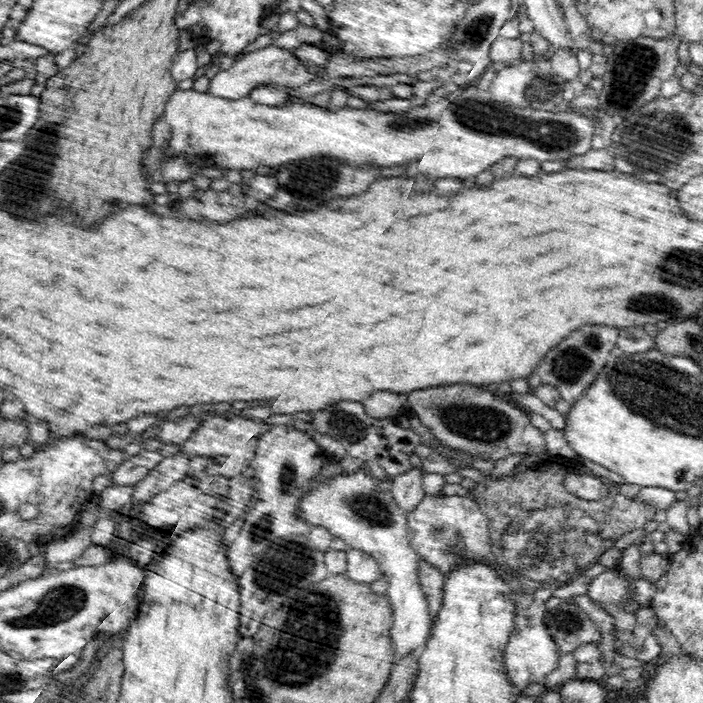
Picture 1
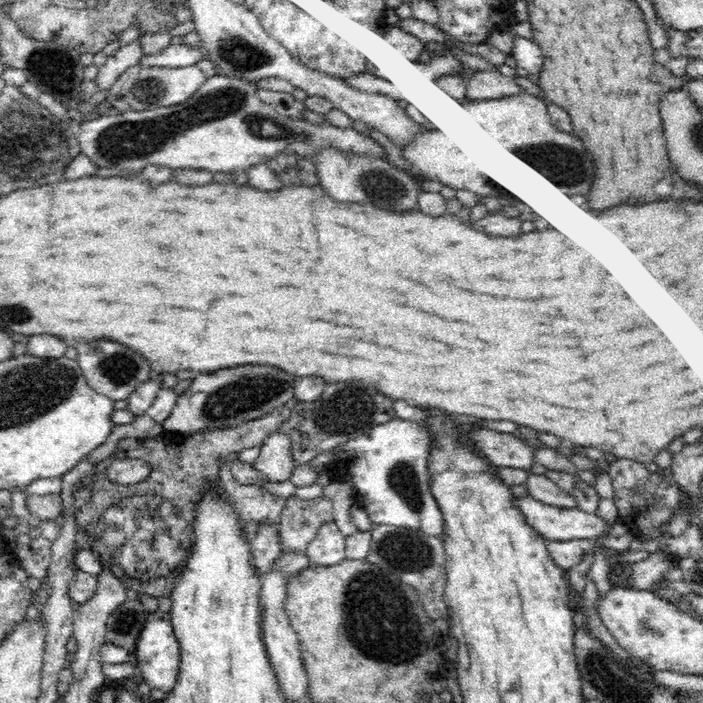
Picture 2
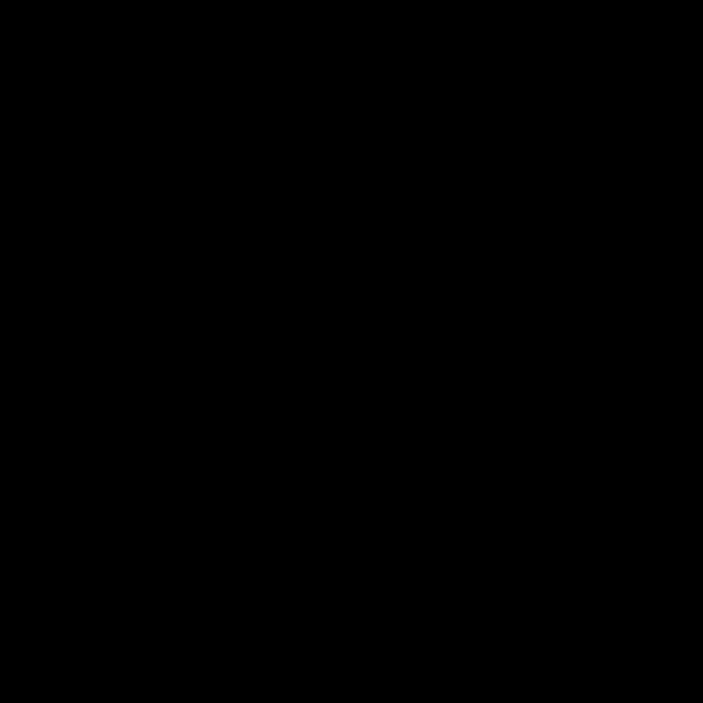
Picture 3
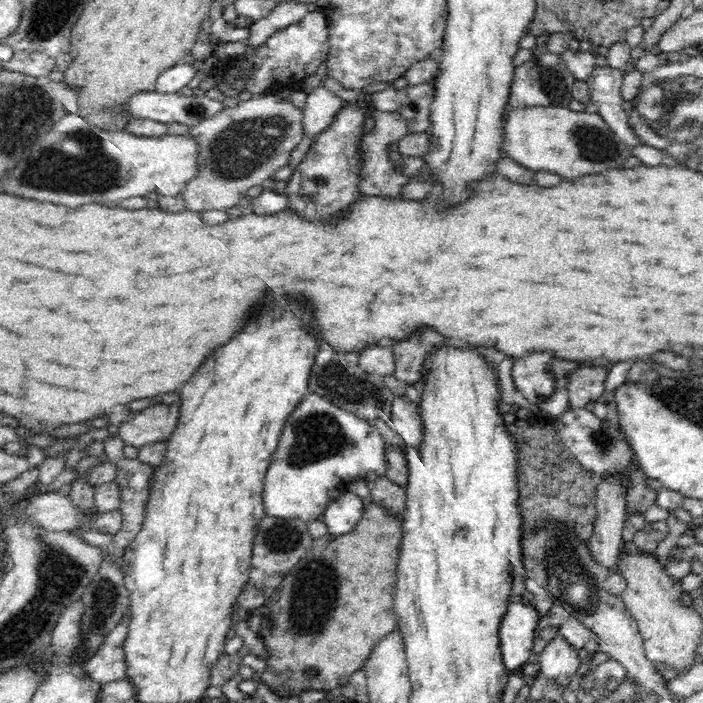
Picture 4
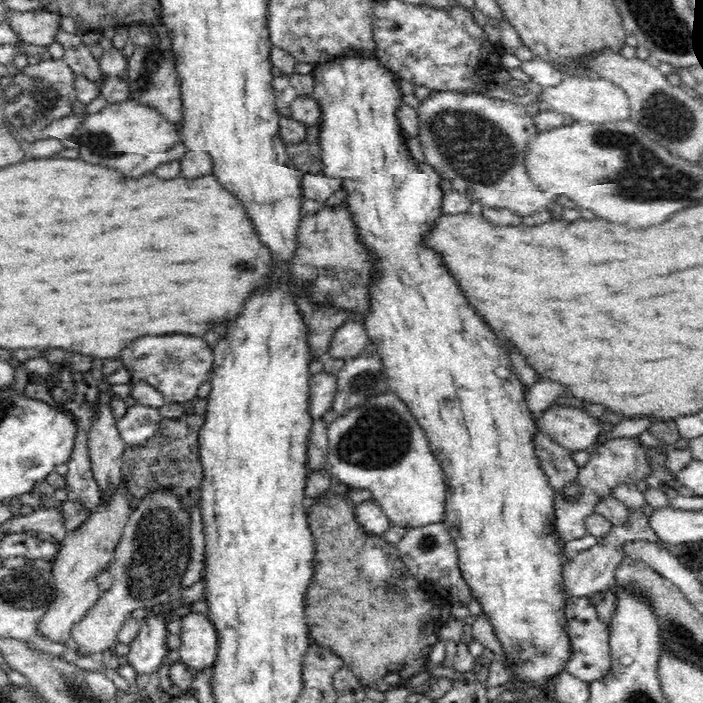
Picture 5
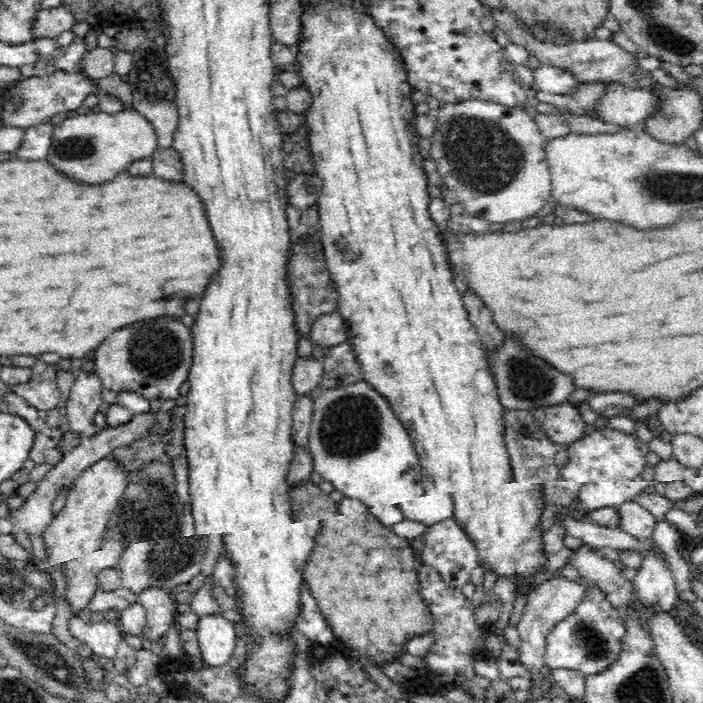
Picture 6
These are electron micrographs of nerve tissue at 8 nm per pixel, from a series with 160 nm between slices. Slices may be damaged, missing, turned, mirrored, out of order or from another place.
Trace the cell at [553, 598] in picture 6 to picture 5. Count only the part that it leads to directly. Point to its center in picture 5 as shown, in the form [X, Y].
[591, 572]

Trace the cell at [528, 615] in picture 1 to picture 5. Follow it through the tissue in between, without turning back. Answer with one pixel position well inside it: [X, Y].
[199, 649]

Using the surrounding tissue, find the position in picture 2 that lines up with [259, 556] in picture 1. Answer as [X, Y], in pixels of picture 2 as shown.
[430, 544]

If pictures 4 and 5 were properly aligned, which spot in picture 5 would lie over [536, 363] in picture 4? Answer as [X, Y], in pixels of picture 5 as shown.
[182, 357]

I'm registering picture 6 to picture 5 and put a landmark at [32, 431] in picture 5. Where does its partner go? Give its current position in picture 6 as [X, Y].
[9, 432]

